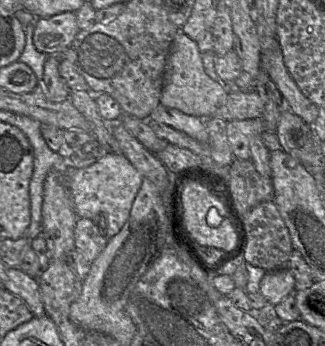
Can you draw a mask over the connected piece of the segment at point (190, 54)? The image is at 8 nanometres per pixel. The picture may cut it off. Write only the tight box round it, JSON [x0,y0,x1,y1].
[161,30,255,119]

